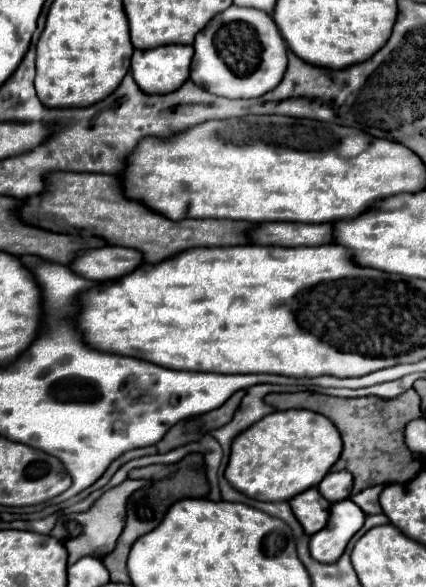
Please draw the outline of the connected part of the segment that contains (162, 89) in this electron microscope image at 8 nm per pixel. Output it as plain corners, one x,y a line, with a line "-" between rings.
165,44
149,50
133,50
131,72
141,90
165,94
177,90
189,78
193,46

